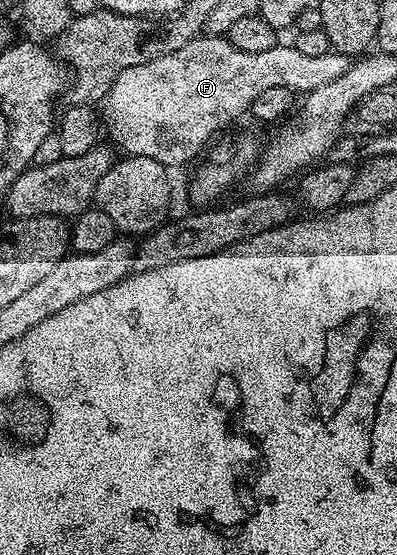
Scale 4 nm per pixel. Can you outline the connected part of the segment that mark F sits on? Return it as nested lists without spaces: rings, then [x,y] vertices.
[[[200,37],[177,49],[177,53],[169,53],[165,57],[157,57],[157,61],[133,65],[133,69],[122,71],[113,81],[111,92],[102,104],[101,119],[106,134],[107,131],[111,134],[110,142],[116,148],[119,146],[124,156],[153,157],[153,161],[161,161],[175,168],[189,162],[218,131],[225,130],[242,115],[246,116],[253,101],[257,101],[265,89],[284,87],[296,93],[321,89],[321,85],[337,81],[337,77],[351,68],[351,64],[348,56],[334,49],[318,57],[309,57],[294,45],[276,45],[273,49],[265,49],[265,53],[241,53],[241,49],[228,43],[226,38]]]

